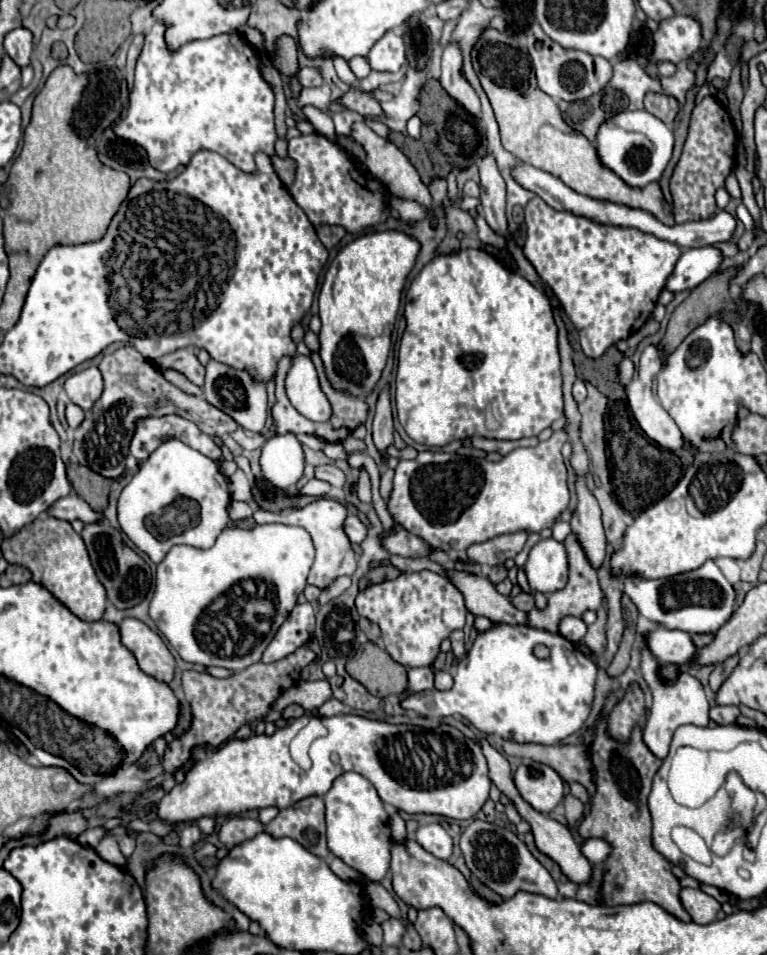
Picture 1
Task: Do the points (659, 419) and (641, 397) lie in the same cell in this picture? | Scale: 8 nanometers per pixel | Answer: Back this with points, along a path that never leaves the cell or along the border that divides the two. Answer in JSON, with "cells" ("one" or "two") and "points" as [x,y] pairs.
{"cells":"one","points":[[649,408]]}

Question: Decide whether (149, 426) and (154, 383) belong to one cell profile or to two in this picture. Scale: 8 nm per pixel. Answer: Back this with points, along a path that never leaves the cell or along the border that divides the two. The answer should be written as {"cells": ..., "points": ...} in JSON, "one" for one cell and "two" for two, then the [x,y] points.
{"cells":"two","points":[[129,454],[130,441],[136,428],[136,421],[149,416],[180,415],[180,417],[195,423],[202,433],[214,438]]}

